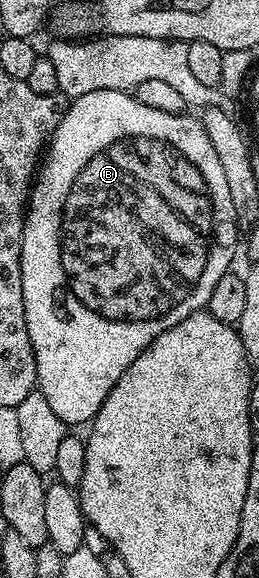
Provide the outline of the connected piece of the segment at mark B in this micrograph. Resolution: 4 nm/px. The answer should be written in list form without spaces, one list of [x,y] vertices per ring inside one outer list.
[[[101,89],[72,99],[68,103],[57,130],[52,134],[45,159],[37,172],[23,221],[23,245],[21,246],[21,290],[25,302],[25,322],[29,330],[29,342],[33,346],[37,366],[37,391],[49,402],[53,414],[68,426],[90,425],[101,410],[109,390],[137,362],[143,351],[165,330],[185,322],[189,314],[202,312],[213,294],[213,286],[226,272],[232,271],[235,260],[235,243],[240,243],[241,228],[235,219],[232,197],[229,194],[225,171],[220,159],[203,129],[202,119],[195,120],[188,114],[153,110],[135,99],[130,91]]]

